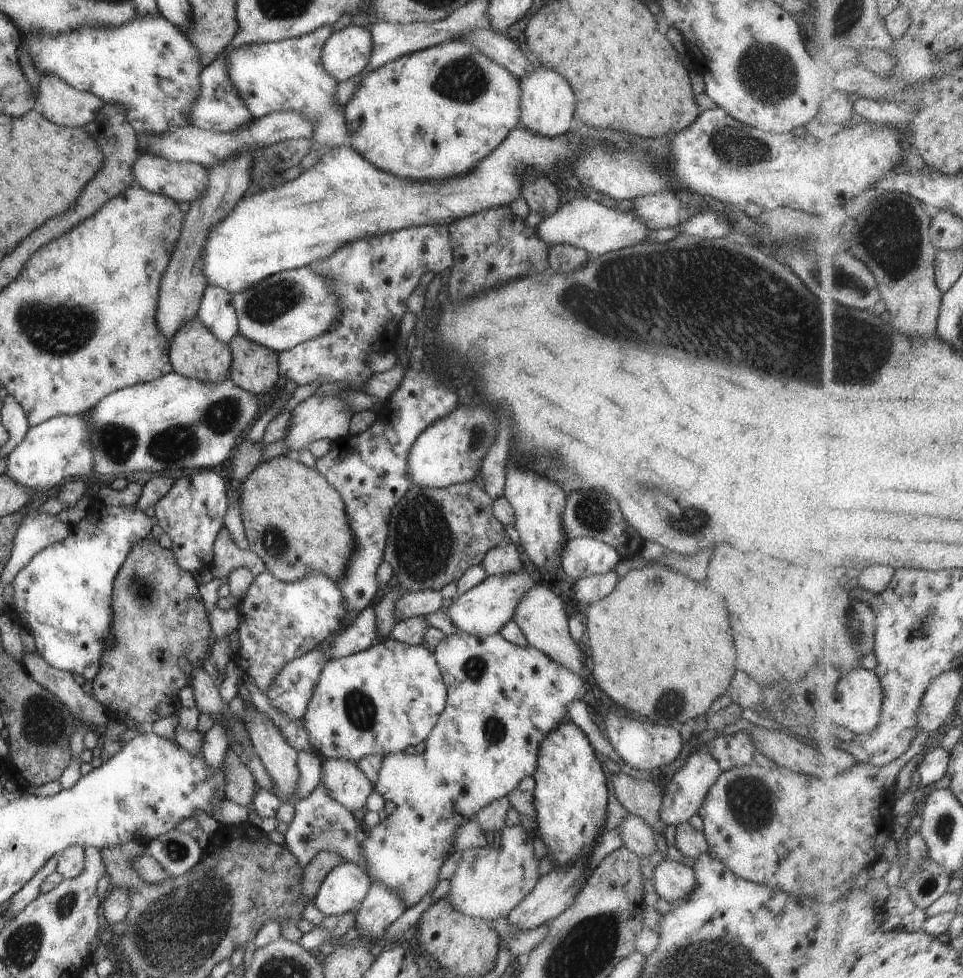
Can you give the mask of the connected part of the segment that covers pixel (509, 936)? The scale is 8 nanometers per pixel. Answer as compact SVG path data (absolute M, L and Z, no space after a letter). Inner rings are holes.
M506 917L495 919L490 924L496 930L501 946L506 946L511 956L520 960L526 958L548 931L548 923L526 931L519 931L506 921Z

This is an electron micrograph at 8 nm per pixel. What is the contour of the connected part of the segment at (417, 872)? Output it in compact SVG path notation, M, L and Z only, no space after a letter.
M459 632L452 635L445 635L435 645L435 648L433 648L432 655L435 662L437 662L437 666L442 674L442 681L446 686L445 706L439 713L435 726L433 726L424 740L423 752L408 755L405 751L397 751L384 755L376 781L372 787L373 791L378 792L384 801L389 800L389 802L394 802L396 808L394 812L388 814L377 824L364 827L359 840L360 862L366 867L368 876L376 883L380 883L389 888L389 890L392 890L402 900L402 904L406 908L417 904L427 892L432 892L436 887L435 885L438 882L437 874L439 874L439 869L443 861L447 858L449 850L451 850L451 844L453 843L453 838L455 838L455 830L464 822L473 818L473 815L481 807L484 807L493 799L505 797L508 792L516 788L522 778L532 774L535 770L537 749L541 739L549 730L553 730L553 727L559 721L569 720L565 711L565 704L581 699L585 692L582 674L567 670L564 666L558 665L546 654L543 654L540 650L534 649L528 644L525 646L514 645L512 642L505 640L498 632L482 637Z

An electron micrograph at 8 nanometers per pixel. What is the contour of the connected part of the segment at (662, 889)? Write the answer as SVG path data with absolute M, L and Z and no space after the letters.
M668 858L656 864L651 882L658 896L669 904L687 898L696 887L693 869Z

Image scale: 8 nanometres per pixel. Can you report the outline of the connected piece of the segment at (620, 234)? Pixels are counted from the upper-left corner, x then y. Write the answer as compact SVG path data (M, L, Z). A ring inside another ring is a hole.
M577 198L571 199L547 217L543 217L535 226L536 235L547 246L551 245L571 245L585 250L589 257L594 258L607 251L637 244L645 238L647 232L651 232L641 221L628 213L616 211L607 203L596 199Z

